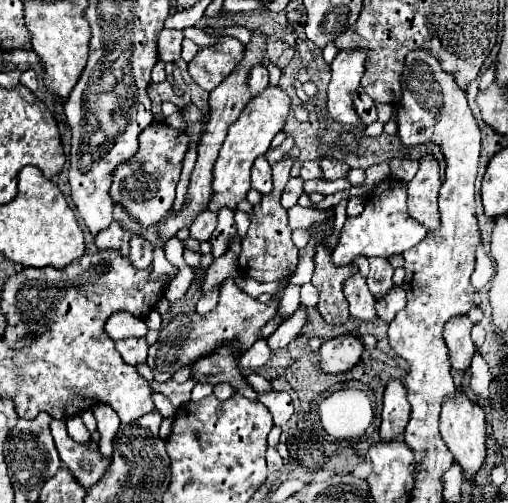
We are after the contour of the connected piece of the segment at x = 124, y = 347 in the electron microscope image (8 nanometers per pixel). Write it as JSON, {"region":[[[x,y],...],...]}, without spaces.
{"region":[[[129,337],[115,341],[115,349],[129,365],[141,365],[147,361],[149,344],[145,337]]]}

